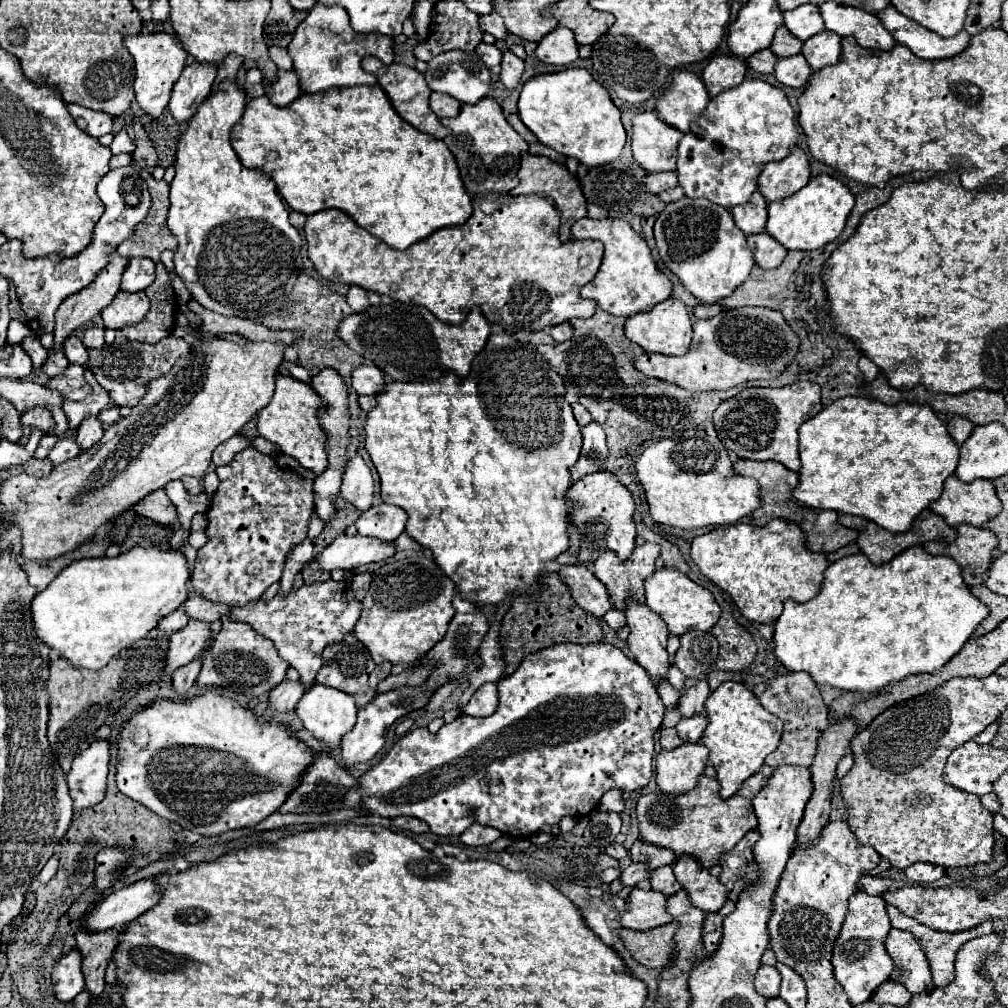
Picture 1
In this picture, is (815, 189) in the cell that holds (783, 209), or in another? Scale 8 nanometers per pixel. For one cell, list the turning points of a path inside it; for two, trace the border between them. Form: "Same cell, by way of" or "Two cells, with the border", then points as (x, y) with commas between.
Same cell, by way of (799, 201)

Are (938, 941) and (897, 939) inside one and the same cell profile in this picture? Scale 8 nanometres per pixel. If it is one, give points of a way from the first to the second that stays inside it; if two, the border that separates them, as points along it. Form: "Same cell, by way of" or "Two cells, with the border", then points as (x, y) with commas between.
Two cells, with the border (892, 928), (910, 931), (910, 934), (913, 934), (914, 938), (920, 943), (928, 957), (935, 987)

